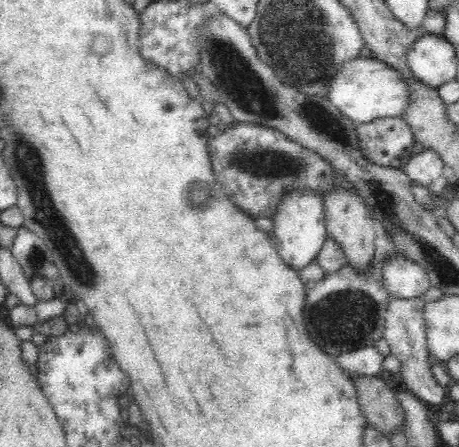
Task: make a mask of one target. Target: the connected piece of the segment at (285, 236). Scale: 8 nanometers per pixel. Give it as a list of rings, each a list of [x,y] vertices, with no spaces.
[[[289,192],[278,204],[275,215],[270,219],[274,222],[276,237],[273,240],[279,256],[293,270],[300,271],[316,259],[318,251],[322,249],[322,243],[328,239],[323,200],[314,192]]]

